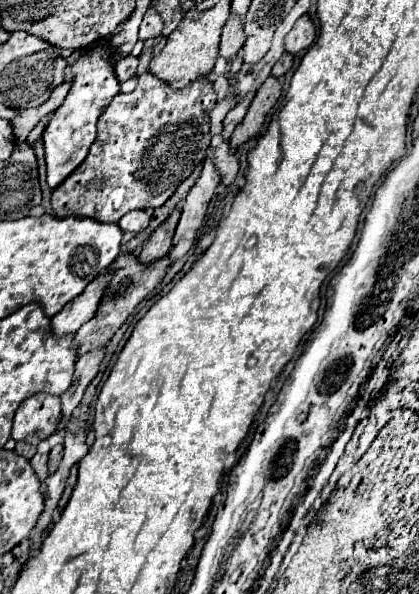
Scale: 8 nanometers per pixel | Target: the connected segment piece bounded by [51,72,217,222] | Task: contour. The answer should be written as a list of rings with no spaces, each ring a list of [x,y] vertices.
[[[145,72],[139,76],[139,84],[131,94],[117,94],[103,108],[97,122],[97,138],[87,158],[71,172],[63,184],[53,188],[51,206],[59,218],[63,216],[87,216],[97,222],[117,222],[119,216],[129,210],[157,208],[177,190],[177,186],[203,162],[209,148],[209,112],[217,104],[217,92],[207,76],[199,76],[193,84],[173,90],[169,84]]]

